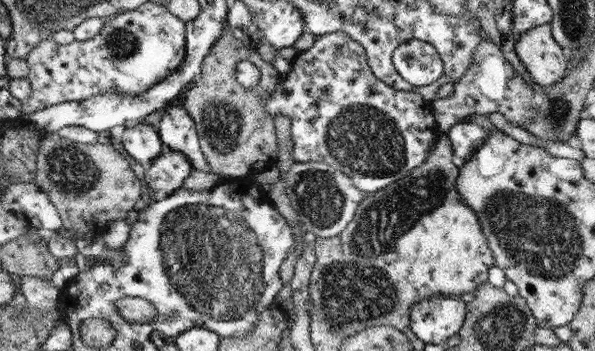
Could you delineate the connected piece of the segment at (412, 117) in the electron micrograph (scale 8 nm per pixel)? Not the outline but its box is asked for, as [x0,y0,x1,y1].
[265,31,437,194]

